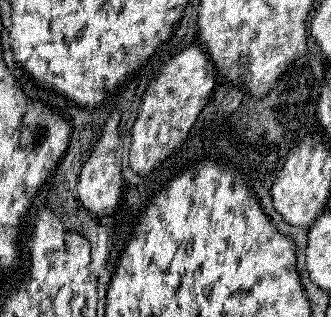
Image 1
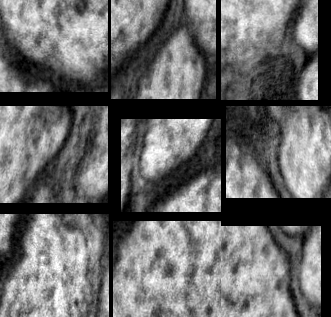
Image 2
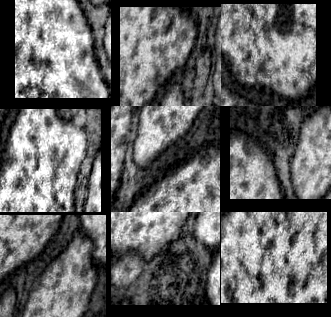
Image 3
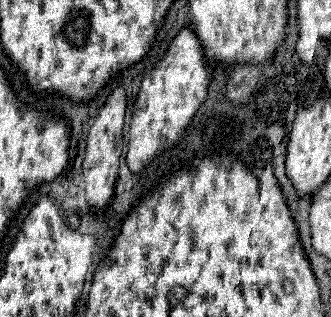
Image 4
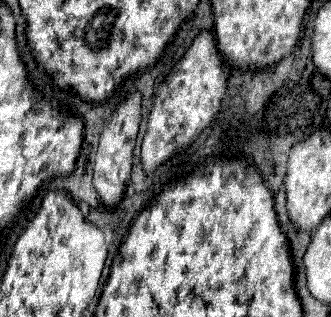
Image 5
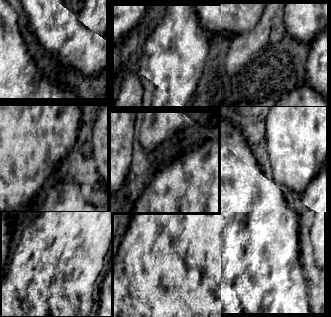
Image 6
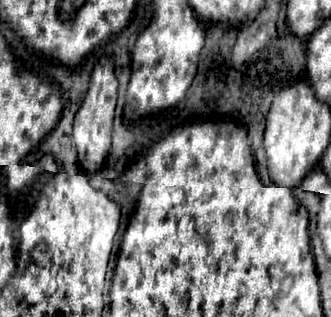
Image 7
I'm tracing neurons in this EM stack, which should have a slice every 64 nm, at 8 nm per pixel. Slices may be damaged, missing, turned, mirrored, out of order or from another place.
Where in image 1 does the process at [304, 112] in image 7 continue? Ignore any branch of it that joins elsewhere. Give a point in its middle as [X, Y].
[300, 197]

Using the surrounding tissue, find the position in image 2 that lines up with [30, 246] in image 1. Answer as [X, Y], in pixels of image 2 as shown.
[28, 241]

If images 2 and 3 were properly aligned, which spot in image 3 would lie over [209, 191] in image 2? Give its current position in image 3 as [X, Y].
[195, 181]

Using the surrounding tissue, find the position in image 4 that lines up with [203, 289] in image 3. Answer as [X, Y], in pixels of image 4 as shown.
[322, 85]

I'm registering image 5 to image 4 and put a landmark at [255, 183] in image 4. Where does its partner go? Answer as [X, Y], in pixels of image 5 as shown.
[266, 197]

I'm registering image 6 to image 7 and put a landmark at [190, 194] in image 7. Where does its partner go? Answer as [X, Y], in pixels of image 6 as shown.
[181, 199]

